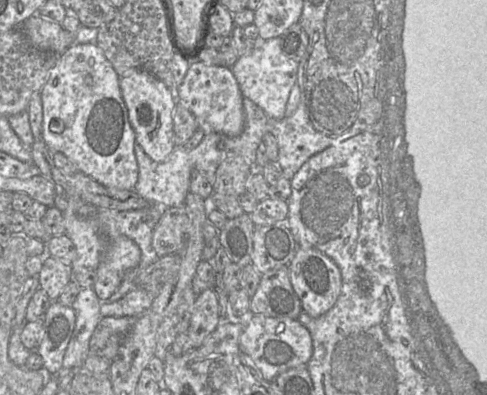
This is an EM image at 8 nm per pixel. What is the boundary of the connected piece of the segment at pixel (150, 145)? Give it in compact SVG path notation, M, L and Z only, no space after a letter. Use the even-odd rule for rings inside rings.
M136 69L120 77L122 98L128 110L128 118L139 144L156 162L165 161L175 149L173 111L177 103L175 94L151 73Z

